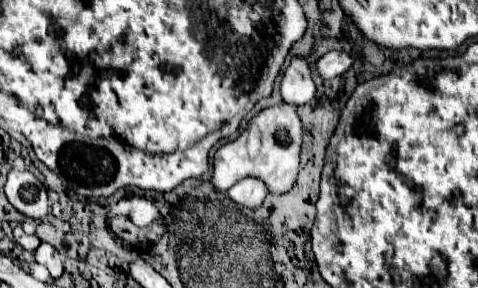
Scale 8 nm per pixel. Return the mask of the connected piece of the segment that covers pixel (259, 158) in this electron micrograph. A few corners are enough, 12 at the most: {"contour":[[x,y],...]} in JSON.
{"contour":[[292,104],[262,110],[214,154],[210,184],[258,178],[268,194],[298,176],[302,122]]}

